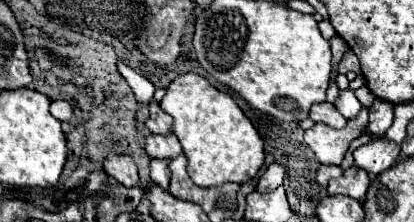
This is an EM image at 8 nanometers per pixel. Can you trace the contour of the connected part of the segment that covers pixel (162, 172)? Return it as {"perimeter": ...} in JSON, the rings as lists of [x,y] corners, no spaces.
{"perimeter":[[[152,159],[150,161],[150,177],[164,189],[168,187],[168,181],[170,181],[170,169],[168,169],[170,161],[172,159]]]}

